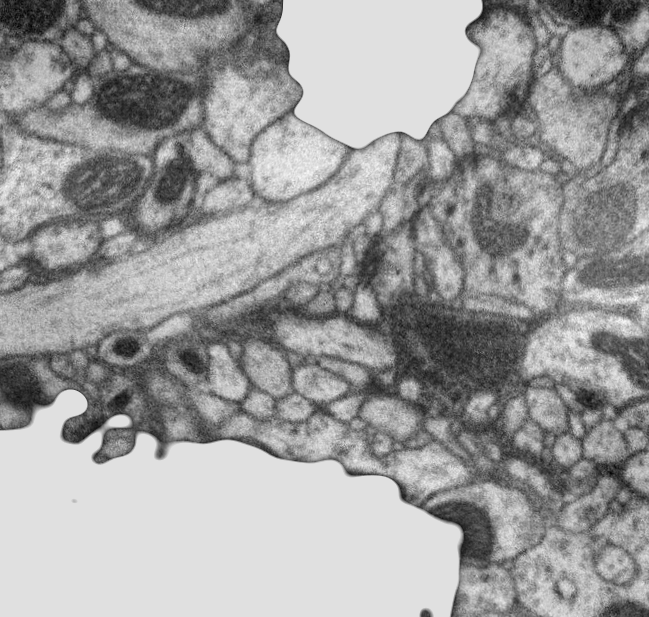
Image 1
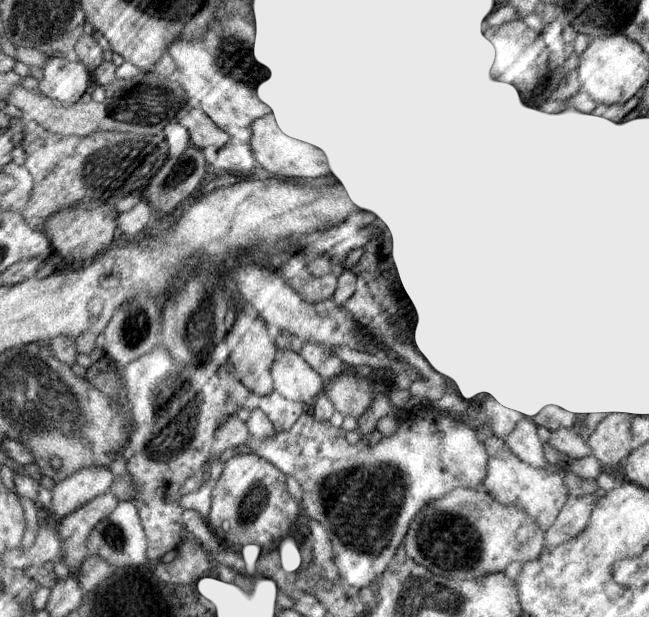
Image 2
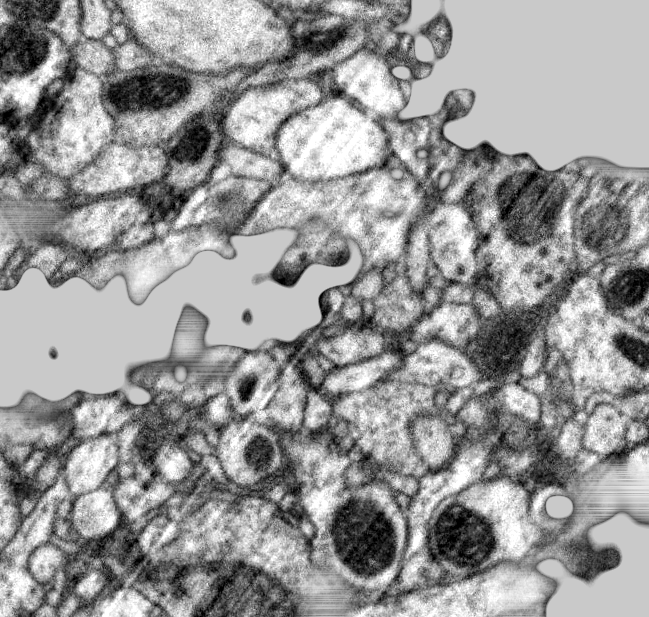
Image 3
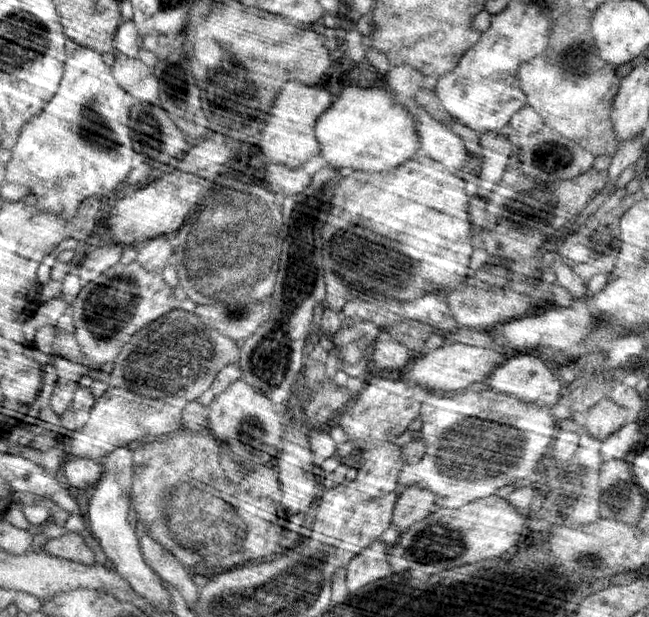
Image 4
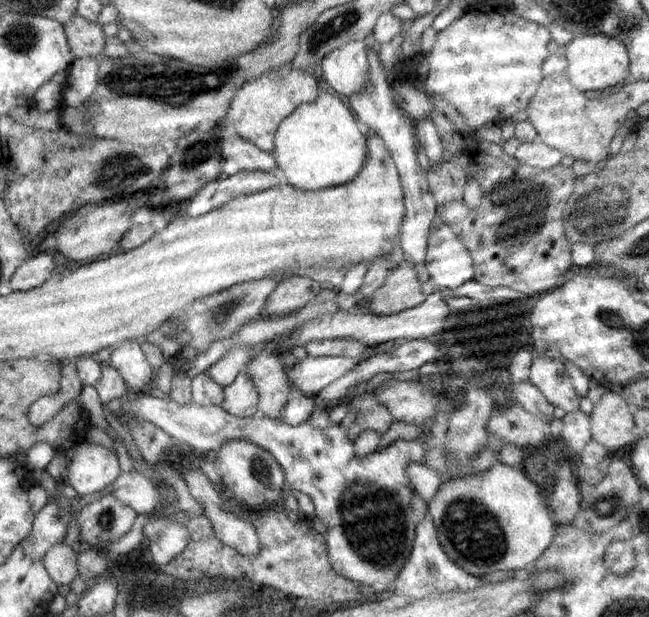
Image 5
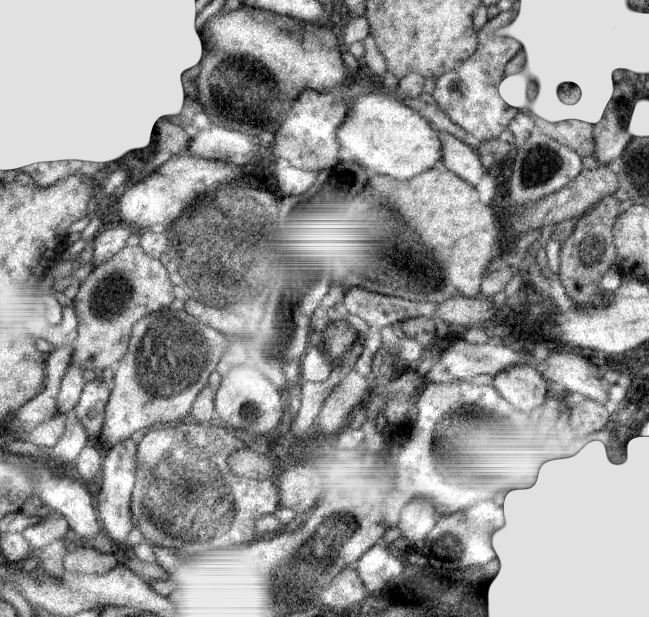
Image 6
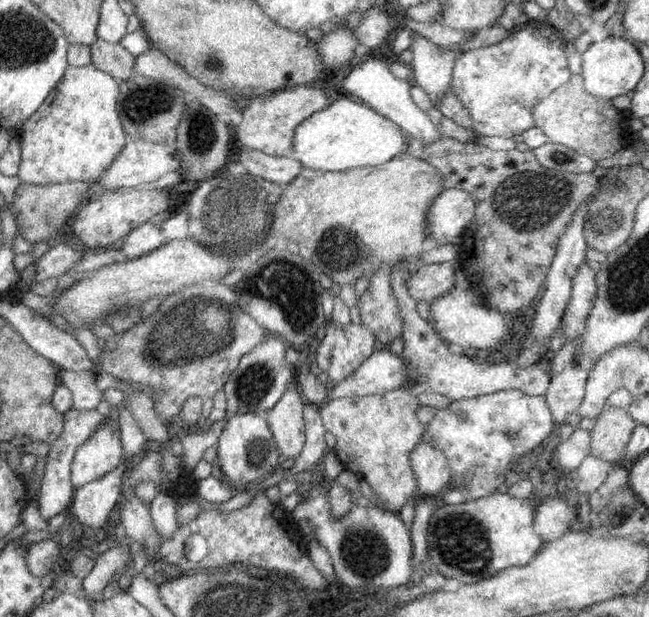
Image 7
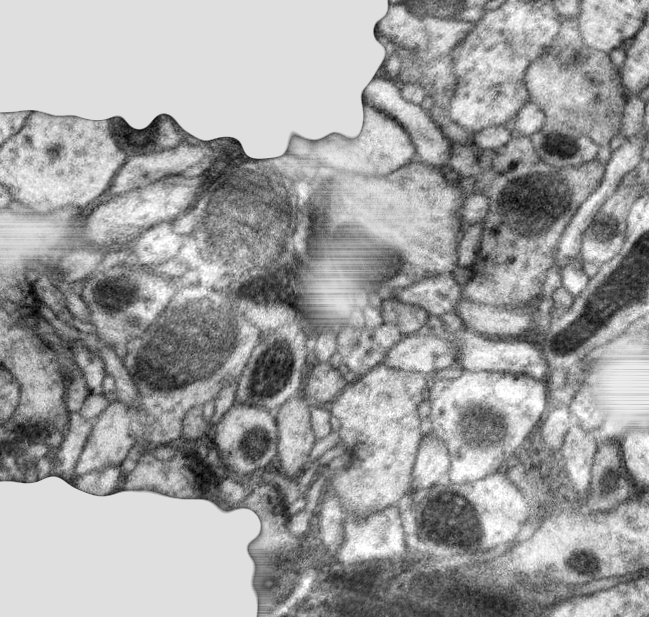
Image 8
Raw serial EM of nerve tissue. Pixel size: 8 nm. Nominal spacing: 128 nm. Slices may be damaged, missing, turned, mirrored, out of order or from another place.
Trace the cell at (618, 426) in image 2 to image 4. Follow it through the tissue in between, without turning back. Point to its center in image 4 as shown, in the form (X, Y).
(605, 418)

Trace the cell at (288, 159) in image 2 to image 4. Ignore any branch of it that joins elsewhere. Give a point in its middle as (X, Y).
(362, 130)

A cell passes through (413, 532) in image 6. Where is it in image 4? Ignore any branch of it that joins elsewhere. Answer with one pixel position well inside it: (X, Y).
(414, 504)

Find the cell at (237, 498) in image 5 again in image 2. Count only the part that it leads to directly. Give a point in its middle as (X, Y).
(253, 506)

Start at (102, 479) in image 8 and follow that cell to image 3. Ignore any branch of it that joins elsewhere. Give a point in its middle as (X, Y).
(94, 515)

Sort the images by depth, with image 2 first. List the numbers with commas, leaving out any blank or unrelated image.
2, 1, 5, 3, 7, 8, 4, 6

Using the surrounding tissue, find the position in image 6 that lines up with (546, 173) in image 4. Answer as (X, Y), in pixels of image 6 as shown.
(543, 177)

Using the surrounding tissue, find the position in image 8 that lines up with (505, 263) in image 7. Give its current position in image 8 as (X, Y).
(508, 270)

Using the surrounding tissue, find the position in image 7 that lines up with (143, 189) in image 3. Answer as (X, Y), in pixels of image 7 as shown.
(146, 189)

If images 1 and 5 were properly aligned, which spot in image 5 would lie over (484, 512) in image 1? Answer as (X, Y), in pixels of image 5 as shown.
(494, 510)

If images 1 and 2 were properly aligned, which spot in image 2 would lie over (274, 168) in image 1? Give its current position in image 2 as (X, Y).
(279, 150)

